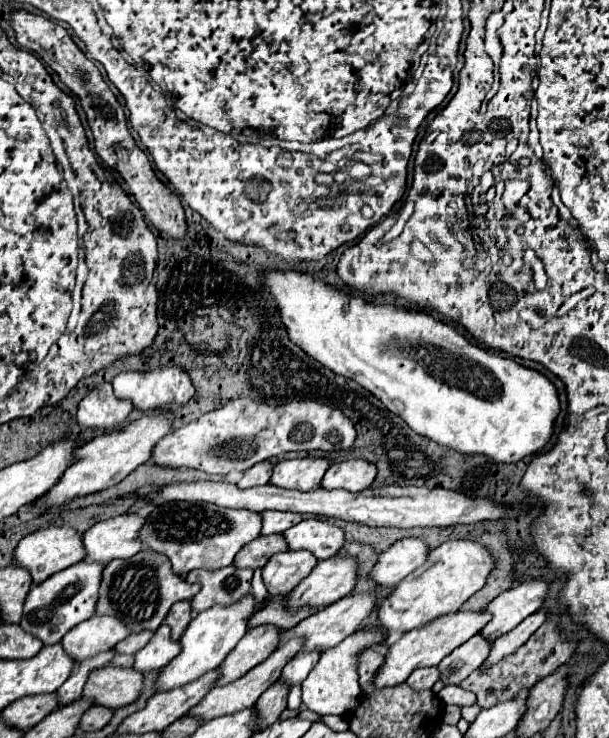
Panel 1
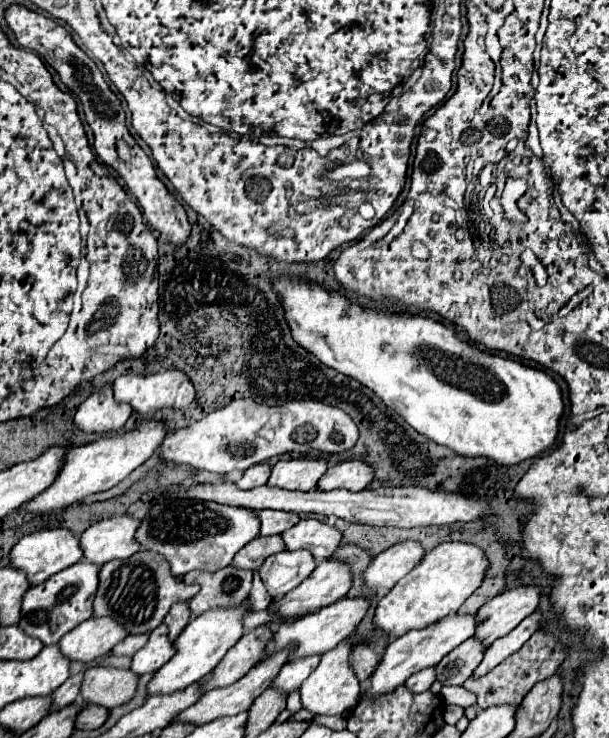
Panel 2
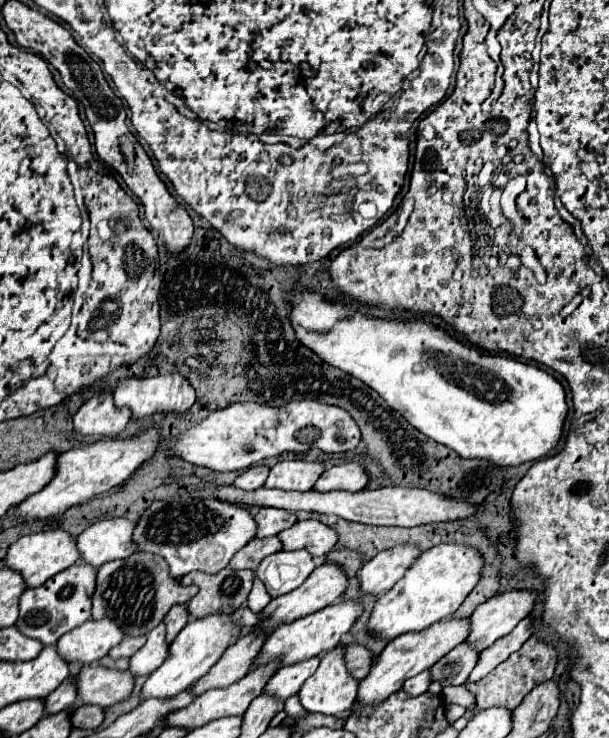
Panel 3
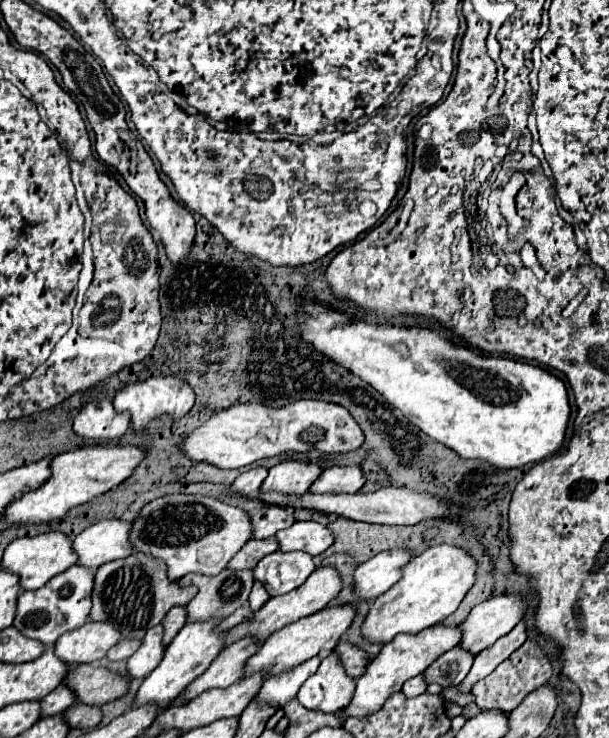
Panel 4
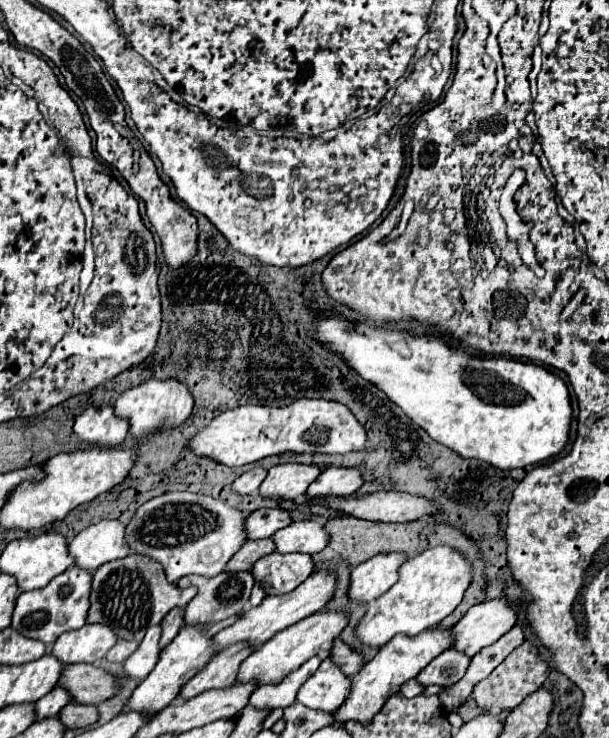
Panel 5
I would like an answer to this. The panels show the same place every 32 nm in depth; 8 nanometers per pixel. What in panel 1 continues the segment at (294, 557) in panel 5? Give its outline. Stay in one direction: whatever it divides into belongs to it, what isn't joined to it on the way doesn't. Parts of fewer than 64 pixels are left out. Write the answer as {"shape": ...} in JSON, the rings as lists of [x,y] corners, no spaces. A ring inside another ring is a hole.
{"shape":[[[288,550],[272,556],[262,572],[268,592],[274,596],[294,590],[294,586],[312,572],[316,562],[318,560],[308,550]]]}

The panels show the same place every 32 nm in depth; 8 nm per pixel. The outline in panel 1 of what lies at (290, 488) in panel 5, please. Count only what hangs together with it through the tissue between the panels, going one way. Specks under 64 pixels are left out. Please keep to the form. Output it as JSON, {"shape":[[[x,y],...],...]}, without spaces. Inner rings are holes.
{"shape":[[[294,458],[276,464],[270,484],[292,490],[314,490],[320,486],[324,472],[328,470],[328,458]]]}

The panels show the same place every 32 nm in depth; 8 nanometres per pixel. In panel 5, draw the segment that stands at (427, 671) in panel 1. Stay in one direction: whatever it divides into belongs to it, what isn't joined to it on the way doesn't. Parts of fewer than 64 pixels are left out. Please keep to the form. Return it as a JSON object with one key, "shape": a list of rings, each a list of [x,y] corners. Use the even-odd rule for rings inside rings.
{"shape":[[[412,678],[412,680],[408,680],[408,682],[402,684],[400,692],[402,692],[404,696],[418,696],[418,694],[424,692],[424,686],[418,682],[418,678]]]}

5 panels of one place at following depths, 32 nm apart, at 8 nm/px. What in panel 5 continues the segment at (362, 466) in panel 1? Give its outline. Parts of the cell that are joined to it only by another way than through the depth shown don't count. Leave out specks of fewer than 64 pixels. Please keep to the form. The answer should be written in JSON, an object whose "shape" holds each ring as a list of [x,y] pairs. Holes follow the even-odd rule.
{"shape":[[[326,468],[308,488],[308,496],[350,496],[364,484],[358,468]]]}

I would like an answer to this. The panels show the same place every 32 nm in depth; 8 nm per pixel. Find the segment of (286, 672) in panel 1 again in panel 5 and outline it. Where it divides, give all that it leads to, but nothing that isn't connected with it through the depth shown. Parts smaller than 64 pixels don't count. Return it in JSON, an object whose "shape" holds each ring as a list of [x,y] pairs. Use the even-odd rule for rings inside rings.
{"shape":[[[318,656],[310,658],[298,670],[286,674],[286,678],[282,678],[282,682],[274,684],[274,686],[260,686],[250,696],[250,704],[256,708],[286,708],[286,706],[290,706],[296,700],[298,688],[318,670],[318,666],[320,666],[320,658]]]}

